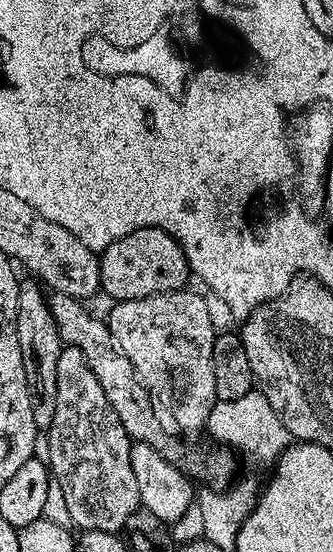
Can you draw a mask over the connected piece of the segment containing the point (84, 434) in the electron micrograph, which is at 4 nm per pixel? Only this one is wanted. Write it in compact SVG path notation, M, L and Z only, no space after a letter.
M63 346L59 353L57 364L57 376L55 384L58 388L58 393L55 394L54 417L51 418L51 425L47 428L46 435L48 435L48 455L46 454L46 461L49 465L49 472L51 473L53 482L55 483L57 492L60 491L62 503L69 519L79 528L80 531L98 531L98 532L121 532L128 524L130 517L136 510L139 510L140 497L138 491L138 483L134 475L133 465L130 462L130 453L132 452L133 440L131 440L126 433L125 426L118 418L118 413L115 412L114 407L109 405L109 399L106 397L105 390L102 389L101 382L94 376L93 370L90 369L89 363L86 361L82 351L76 346Z

